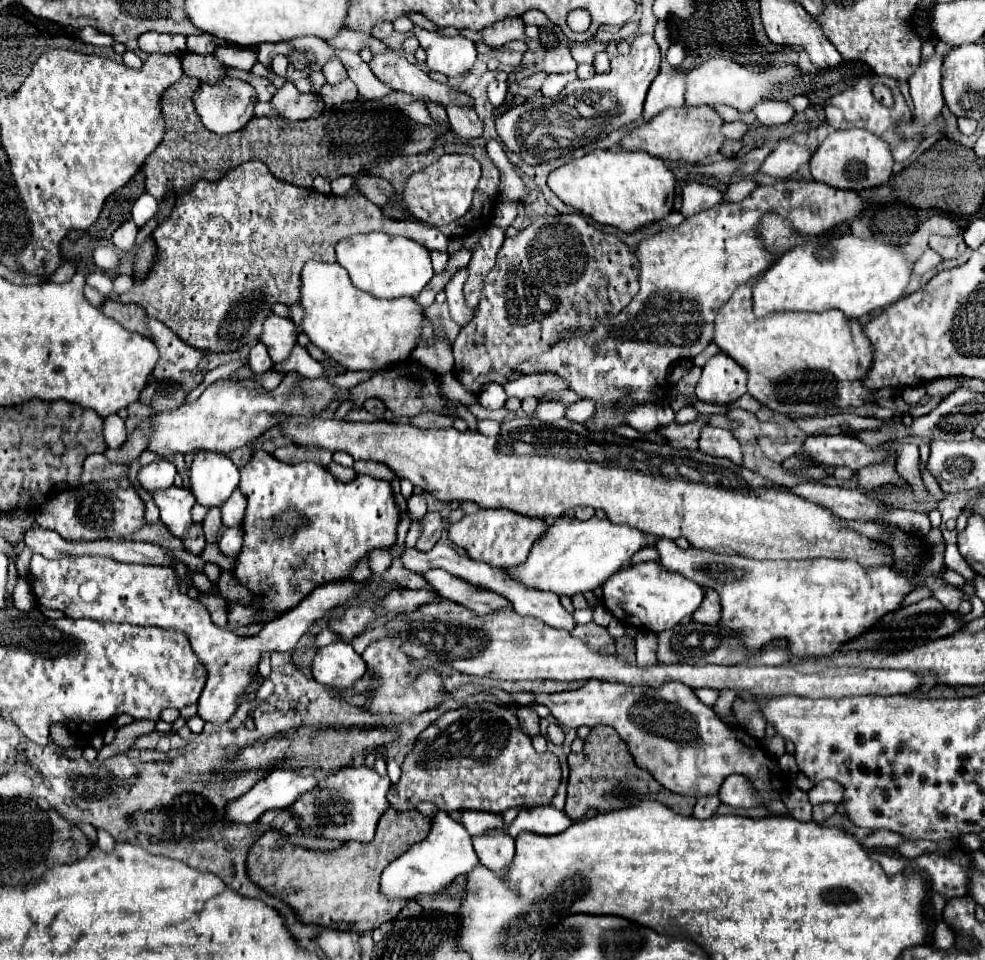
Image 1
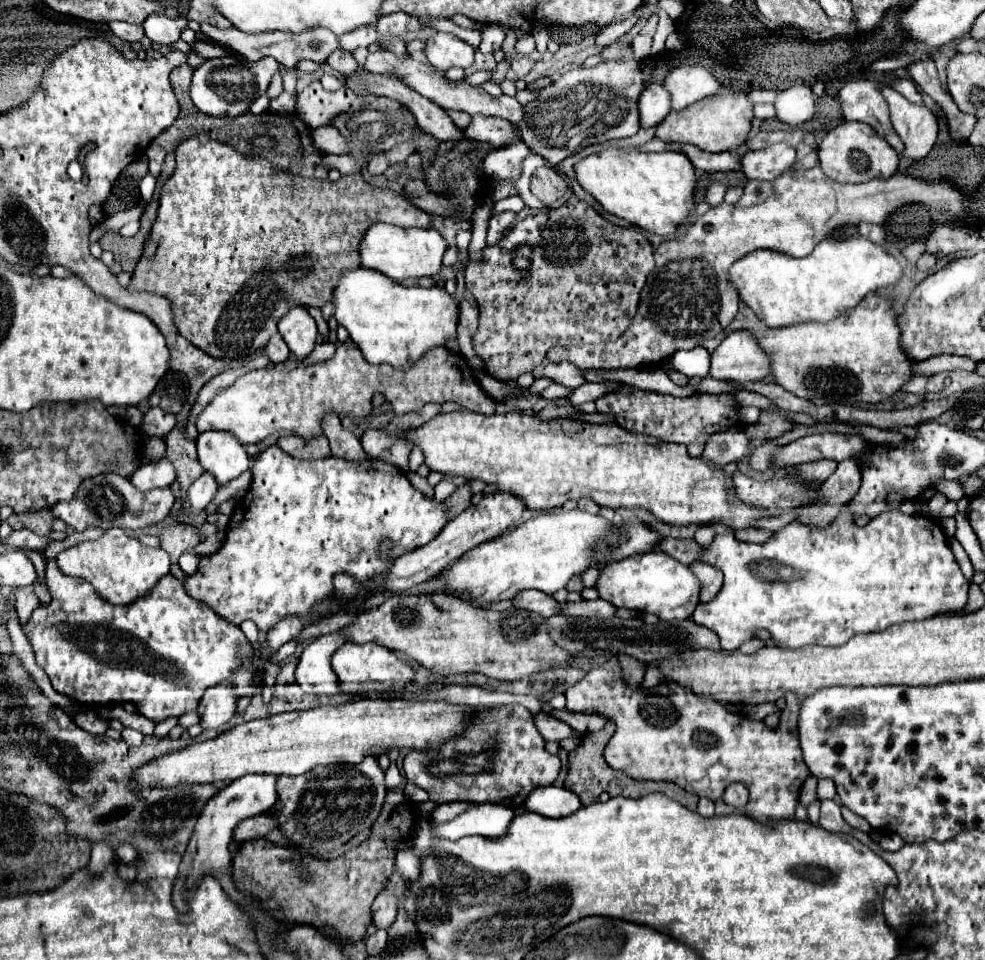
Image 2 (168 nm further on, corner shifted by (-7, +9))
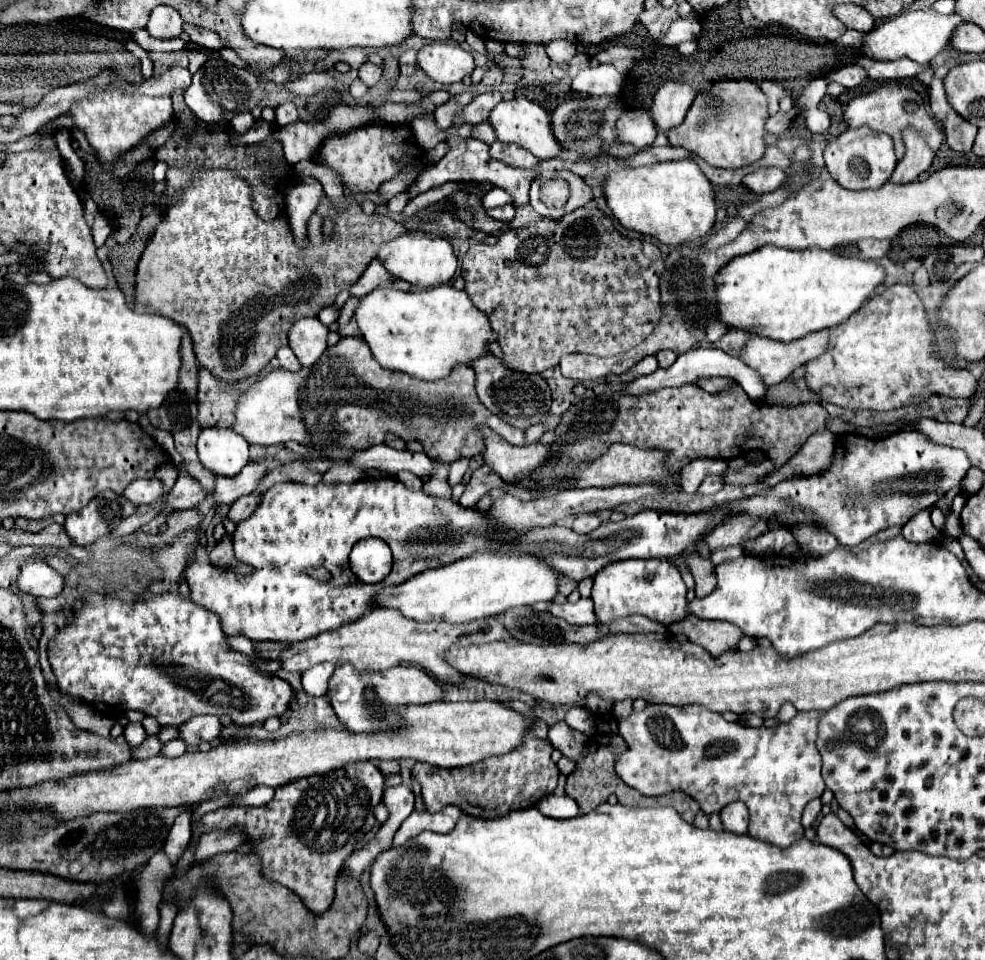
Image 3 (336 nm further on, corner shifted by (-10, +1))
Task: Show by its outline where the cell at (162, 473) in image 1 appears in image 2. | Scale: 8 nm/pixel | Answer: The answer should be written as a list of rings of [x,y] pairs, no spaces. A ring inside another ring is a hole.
[[[167,458],[149,462],[149,464],[141,464],[131,476],[131,484],[141,492],[171,486],[173,480],[175,480],[175,468],[171,466]]]

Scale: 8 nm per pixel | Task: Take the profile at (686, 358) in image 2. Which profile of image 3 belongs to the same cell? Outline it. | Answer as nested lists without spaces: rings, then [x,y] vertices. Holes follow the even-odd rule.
[[[692,348],[684,354],[680,354],[676,358],[676,362],[662,370],[658,368],[654,374],[648,374],[648,376],[640,376],[640,378],[634,378],[630,384],[622,386],[620,392],[622,394],[646,394],[646,392],[654,392],[654,390],[660,390],[660,388],[666,388],[666,386],[684,386],[684,384],[698,384],[698,380],[702,378],[712,378],[712,376],[728,376],[728,378],[734,378],[742,388],[744,392],[752,398],[752,400],[762,400],[764,394],[766,394],[766,388],[764,384],[760,382],[760,378],[756,378],[756,374],[752,374],[752,370],[748,370],[748,366],[742,366],[742,362],[734,356],[728,356],[726,352],[718,350],[718,348]]]

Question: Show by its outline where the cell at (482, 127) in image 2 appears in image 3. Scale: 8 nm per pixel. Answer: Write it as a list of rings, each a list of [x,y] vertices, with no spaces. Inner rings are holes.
[[[492,142],[490,144],[490,156],[494,160],[506,162],[510,166],[518,166],[518,168],[534,168],[540,160],[536,156],[532,156],[528,150],[524,150],[520,144],[508,144],[508,142]]]

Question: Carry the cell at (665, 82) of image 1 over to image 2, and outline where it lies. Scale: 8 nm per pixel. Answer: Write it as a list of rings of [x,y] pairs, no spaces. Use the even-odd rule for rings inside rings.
[[[651,84],[641,92],[639,98],[639,122],[641,128],[649,128],[649,126],[657,126],[665,120],[665,116],[669,114],[671,106],[669,106],[669,94],[663,88],[663,84]]]

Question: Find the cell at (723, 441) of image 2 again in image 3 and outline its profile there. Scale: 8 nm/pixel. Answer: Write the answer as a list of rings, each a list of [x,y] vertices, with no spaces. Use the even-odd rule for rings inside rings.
[[[706,476],[704,482],[700,484],[698,492],[700,494],[716,494],[722,486],[724,486],[724,478],[722,476]]]

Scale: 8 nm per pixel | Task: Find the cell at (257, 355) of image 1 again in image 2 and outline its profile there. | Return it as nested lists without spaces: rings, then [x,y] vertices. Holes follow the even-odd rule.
[[[275,334],[275,336],[271,336],[271,340],[269,340],[269,344],[265,346],[265,350],[263,350],[267,356],[269,356],[269,360],[271,362],[283,362],[283,360],[287,360],[289,358],[289,348],[287,348],[287,344],[285,344],[285,340],[281,338],[281,334]]]

